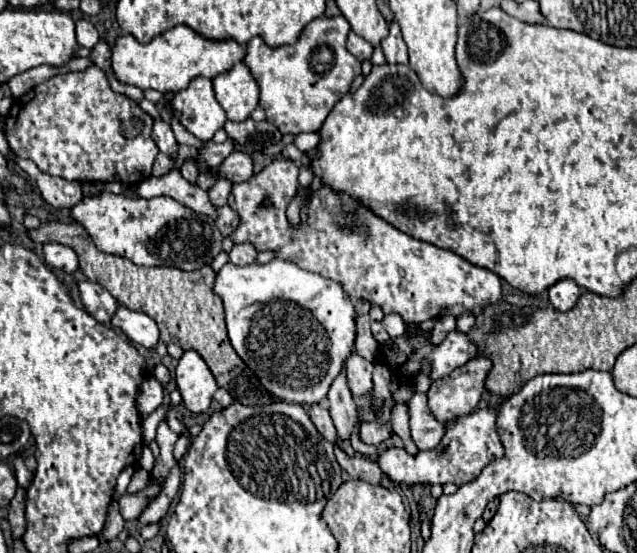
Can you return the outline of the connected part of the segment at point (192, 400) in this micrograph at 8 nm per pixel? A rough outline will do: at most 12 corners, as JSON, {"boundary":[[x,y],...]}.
{"boundary":[[184,351],[176,385],[188,411],[204,413],[218,389],[196,351]]}

